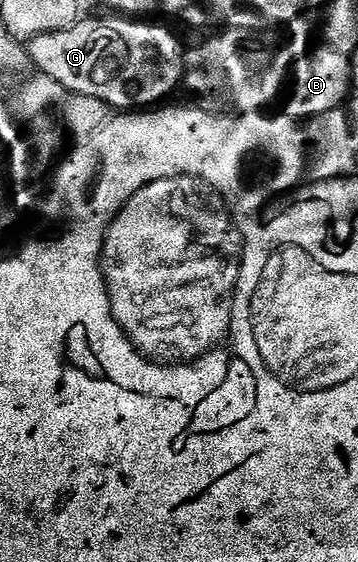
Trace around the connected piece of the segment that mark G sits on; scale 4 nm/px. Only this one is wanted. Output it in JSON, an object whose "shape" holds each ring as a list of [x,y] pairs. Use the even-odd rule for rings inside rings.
{"shape":[[[111,17],[115,19],[87,19],[80,18],[78,23],[74,23],[69,29],[61,29],[57,33],[41,33],[41,37],[33,37],[26,40],[25,55],[36,68],[38,74],[49,77],[53,81],[57,81],[57,85],[61,85],[64,92],[72,95],[84,95],[85,97],[93,97],[97,101],[107,104],[108,108],[118,109],[123,113],[131,113],[136,109],[151,109],[156,105],[162,104],[171,94],[174,93],[185,79],[185,47],[179,44],[179,39],[167,27],[158,27],[155,23],[147,23],[151,21],[136,21],[131,17]]]}

